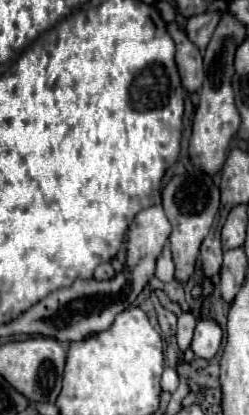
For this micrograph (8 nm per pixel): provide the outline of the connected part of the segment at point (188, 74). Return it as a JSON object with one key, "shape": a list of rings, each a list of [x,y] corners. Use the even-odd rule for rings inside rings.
{"shape":[[[176,21],[168,23],[168,33],[172,35],[176,43],[176,65],[182,77],[182,85],[194,93],[200,89],[202,79],[204,79],[204,69],[202,69],[202,53],[200,49],[186,37],[186,31],[178,27]]]}

